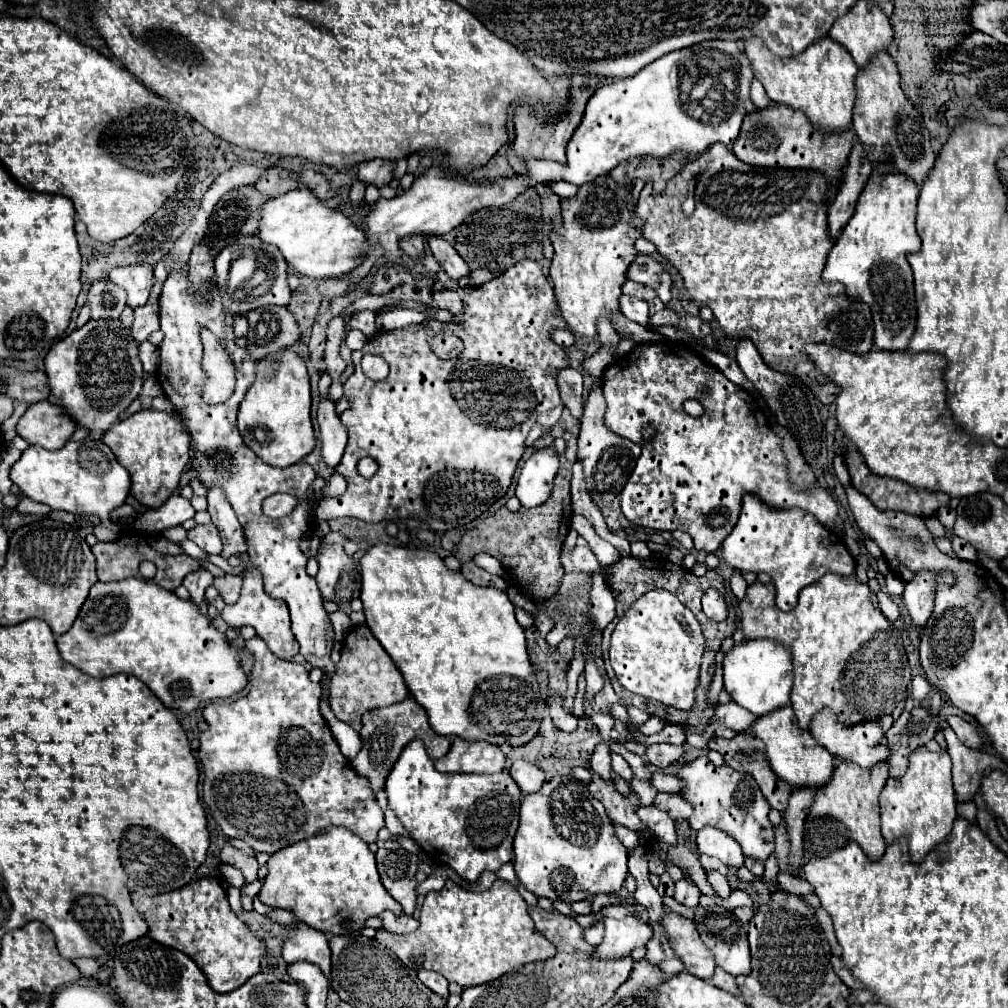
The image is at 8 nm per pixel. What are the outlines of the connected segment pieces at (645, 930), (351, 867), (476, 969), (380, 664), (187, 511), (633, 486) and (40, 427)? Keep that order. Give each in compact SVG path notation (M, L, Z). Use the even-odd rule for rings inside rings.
M629 915L623 919L605 919L605 939L595 955L601 959L621 959L631 955L633 949L645 947L653 935L653 927L641 917Z
M329 827L317 833L315 837L289 845L273 853L267 865L269 875L265 877L263 889L259 893L261 903L267 907L279 907L291 911L299 921L307 923L309 927L325 935L349 935L353 931L359 931L363 929L365 919L379 917L387 909L391 909L397 917L403 913L401 905L383 889L383 883L375 867L375 855L369 851L369 845L345 827Z
M497 879L491 889L473 893L463 887L459 887L453 881L447 881L441 891L431 891L427 893L423 905L421 905L421 919L419 919L419 929L409 935L393 935L393 933L379 933L375 939L389 947L405 967L411 969L431 969L441 973L447 981L459 983L461 987L473 987L473 985L483 985L489 983L525 963L531 961L541 961L541 933L535 929L533 919L527 913L527 903L519 895L519 891L503 879Z
M355 625L345 637L341 661L337 663L337 673L331 677L331 687L329 687L329 703L337 719L351 725L353 729L361 729L361 715L365 711L387 707L407 697L409 689L393 659L385 653L385 649L373 637L367 625Z
M171 495L163 507L145 511L135 521L135 529L145 535L153 535L153 533L161 533L167 527L181 525L183 521L193 519L193 515L195 515L195 509L191 507L189 499L181 495Z
M641 343L607 367L603 373L603 393L607 399L605 423L613 433L643 443L641 427L651 423L657 429L657 435L649 443L643 443L637 467L621 491L621 509L631 523L655 531L681 529L691 535L695 549L715 553L739 519L743 493L753 493L771 507L801 507L813 513L825 527L839 533L833 525L837 503L831 493L819 483L813 491L795 489L791 485L781 437L767 425L755 399L745 389L731 383L715 365L709 361L705 363L695 349L687 349L683 343ZM685 399L697 399L705 413L701 417L687 415L683 411Z
M41 401L27 409L17 425L17 433L31 445L55 451L61 449L61 445L65 445L79 427L73 421L75 419L57 403Z

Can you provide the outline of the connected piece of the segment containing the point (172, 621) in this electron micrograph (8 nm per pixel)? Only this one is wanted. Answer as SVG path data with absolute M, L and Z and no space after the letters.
M129 577L109 583L97 581L91 587L89 597L83 603L73 627L57 637L57 647L61 657L83 673L95 679L111 677L117 673L133 675L141 679L165 707L179 709L183 713L195 711L205 701L231 697L247 687L247 675L241 669L241 651L213 627L213 623L199 611L193 601L179 599L173 591L145 579Z

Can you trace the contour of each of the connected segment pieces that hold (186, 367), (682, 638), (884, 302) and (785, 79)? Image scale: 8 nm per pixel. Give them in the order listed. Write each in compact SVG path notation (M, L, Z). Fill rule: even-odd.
M171 271L163 293L159 299L161 307L161 331L165 333L163 343L159 345L159 369L157 379L163 387L163 393L171 399L177 413L183 417L185 427L191 435L191 461L189 467L199 469L199 479L205 487L221 485L225 489L229 503L233 505L247 537L248 556L251 563L263 573L265 593L273 599L285 599L291 611L291 631L299 643L299 653L313 667L321 669L325 677L335 673L335 663L329 659L333 651L333 627L329 615L323 609L323 597L317 589L317 581L305 573L307 557L299 551L301 539L311 531L311 511L305 501L299 501L297 507L283 519L271 519L261 511L265 497L273 493L289 493L297 499L305 497L315 471L309 463L295 463L293 467L269 467L243 443L237 431L237 409L255 381L255 361L249 357L247 349L241 349L235 343L233 319L235 313L223 305L221 287L217 281L207 281L203 285L191 285L187 271ZM201 329L209 329L221 337L223 345L229 349L229 355L237 367L237 387L233 395L221 405L207 405L201 399L199 385L205 381L205 373L199 369L203 357Z
M649 591L617 623L611 637L609 657L617 679L625 689L675 709L689 711L695 705L703 649L705 639L695 615L675 595L667 591ZM675 615L687 619L693 631L691 635L675 621Z
M889 165L877 167L861 191L855 213L831 249L823 271L823 281L843 283L849 297L871 307L875 323L875 347L885 351L903 351L915 333L917 305L913 271L907 255L919 251L921 247L915 231L917 197L919 187L909 177L889 169Z
M749 37L743 41L743 53L747 55L755 77L763 83L771 101L805 111L809 121L823 133L843 131L851 125L855 77L859 67L855 65L853 57L849 57L849 51L841 49L837 41L823 37L793 59L779 59L763 45L759 37Z

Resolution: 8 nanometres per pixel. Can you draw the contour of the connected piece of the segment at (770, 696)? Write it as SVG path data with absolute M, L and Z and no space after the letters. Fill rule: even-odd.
M743 639L735 643L723 661L725 691L741 707L761 717L773 709L789 705L789 693L793 685L793 657L787 647L771 639Z

